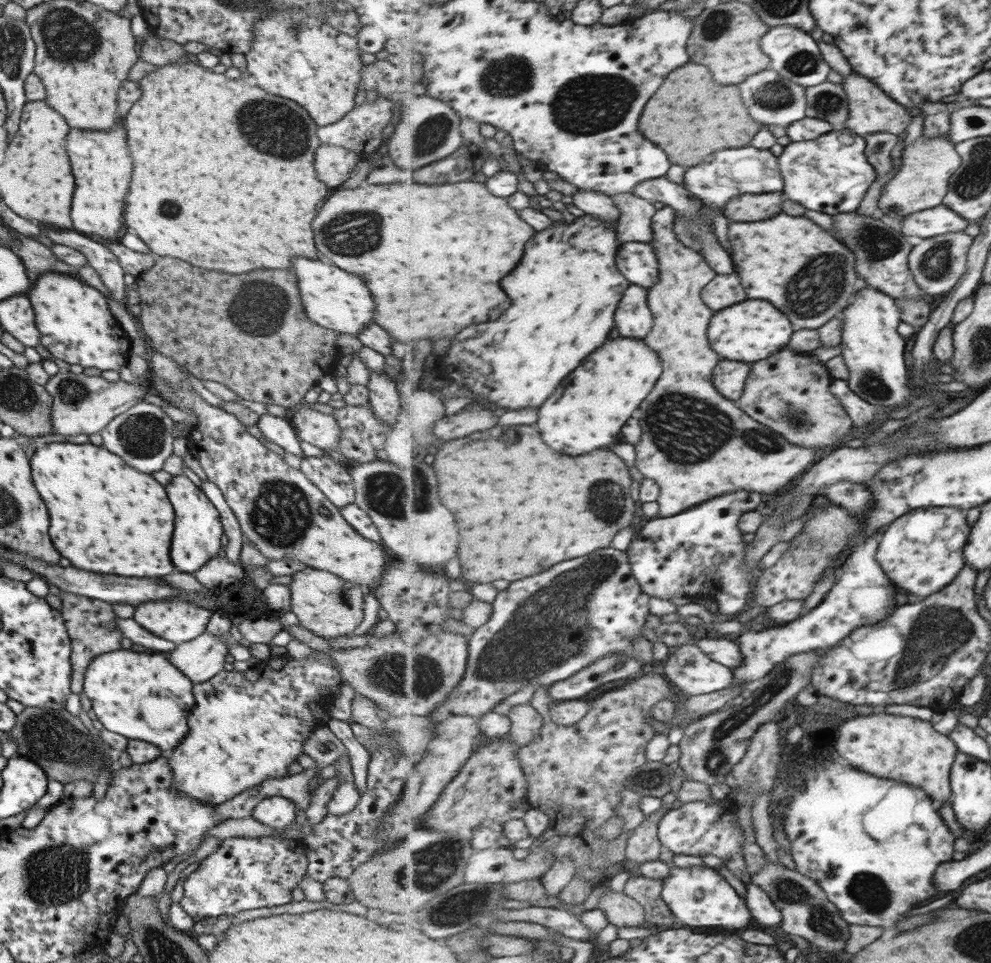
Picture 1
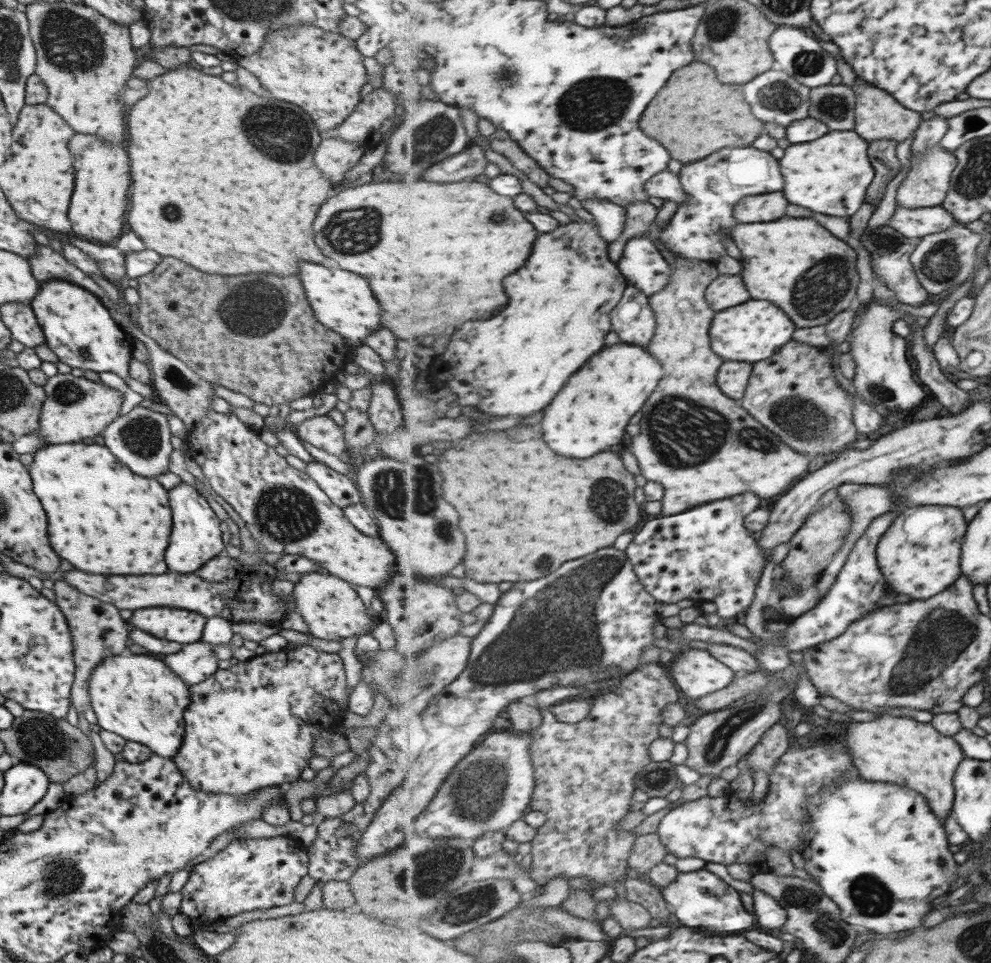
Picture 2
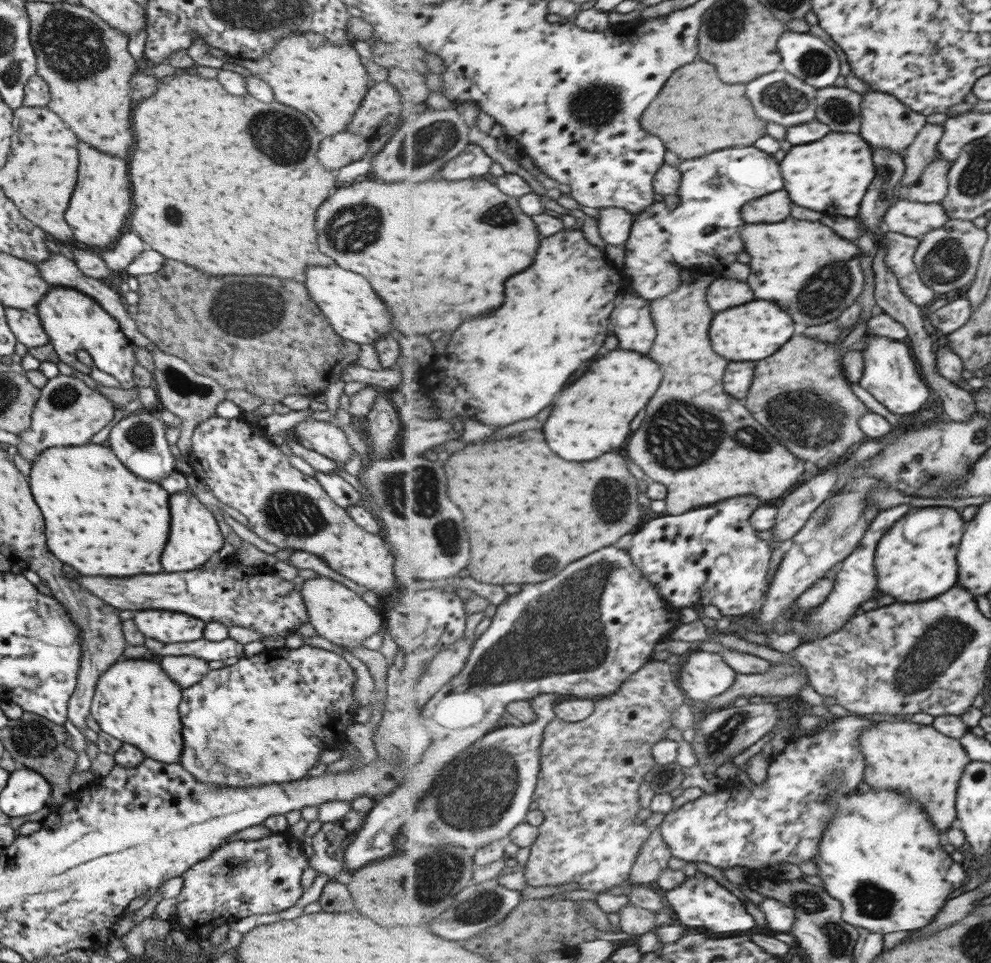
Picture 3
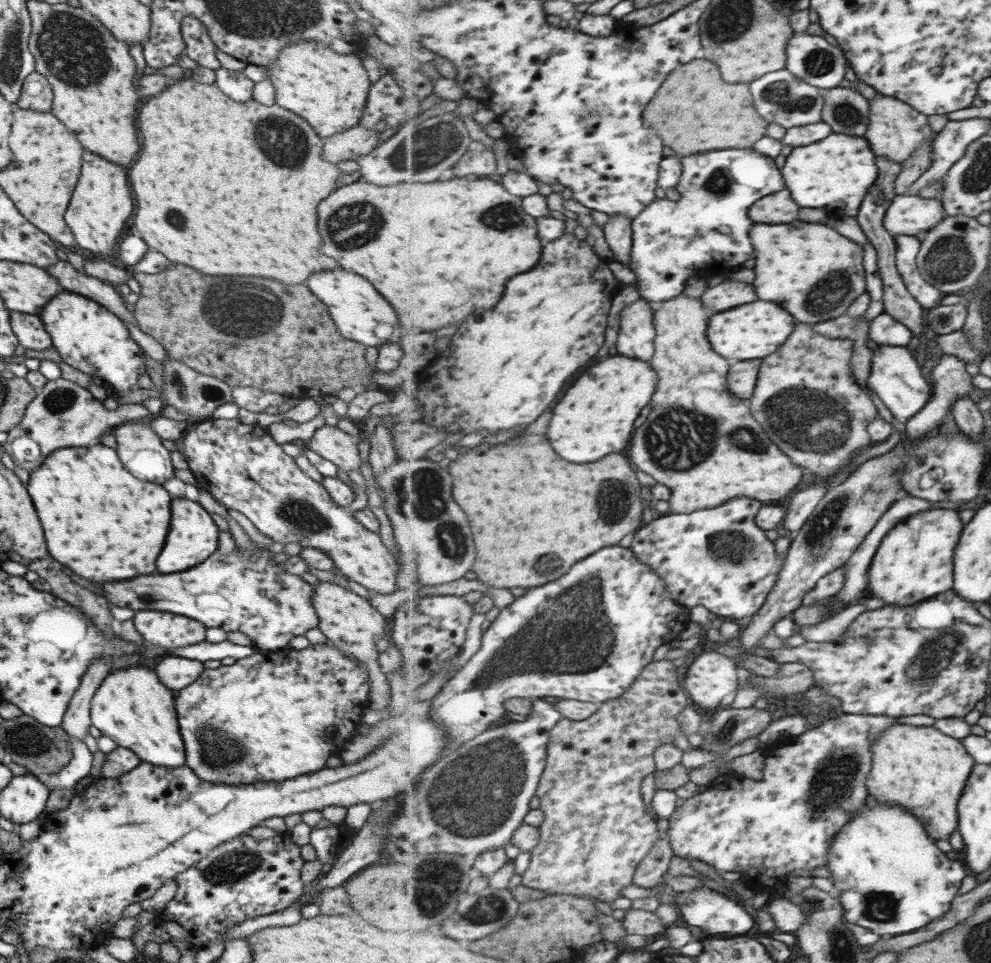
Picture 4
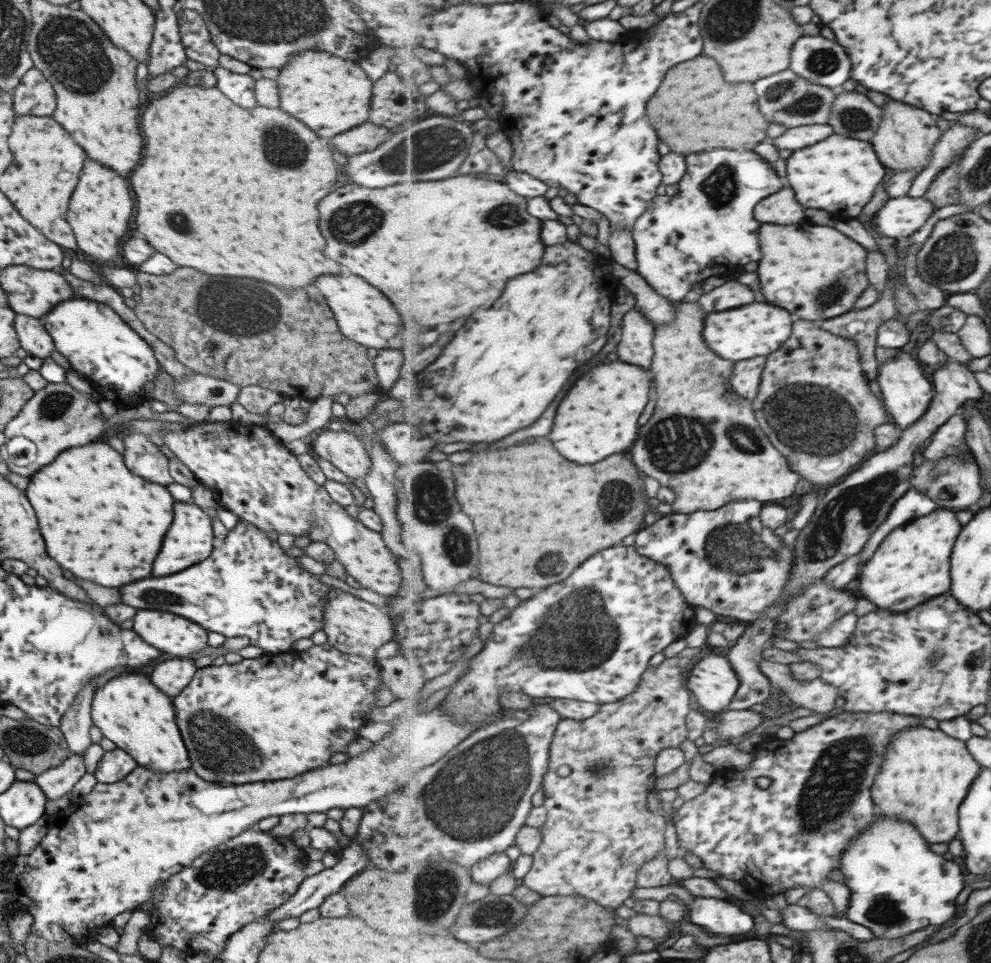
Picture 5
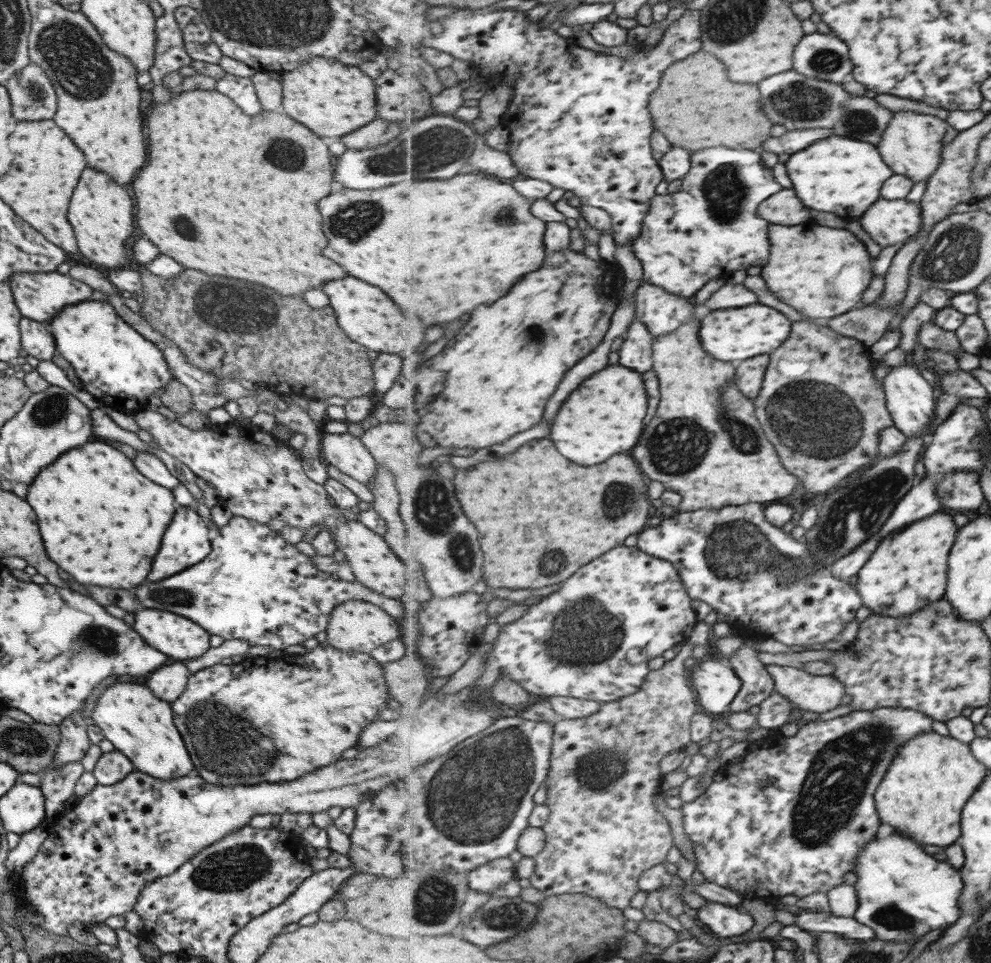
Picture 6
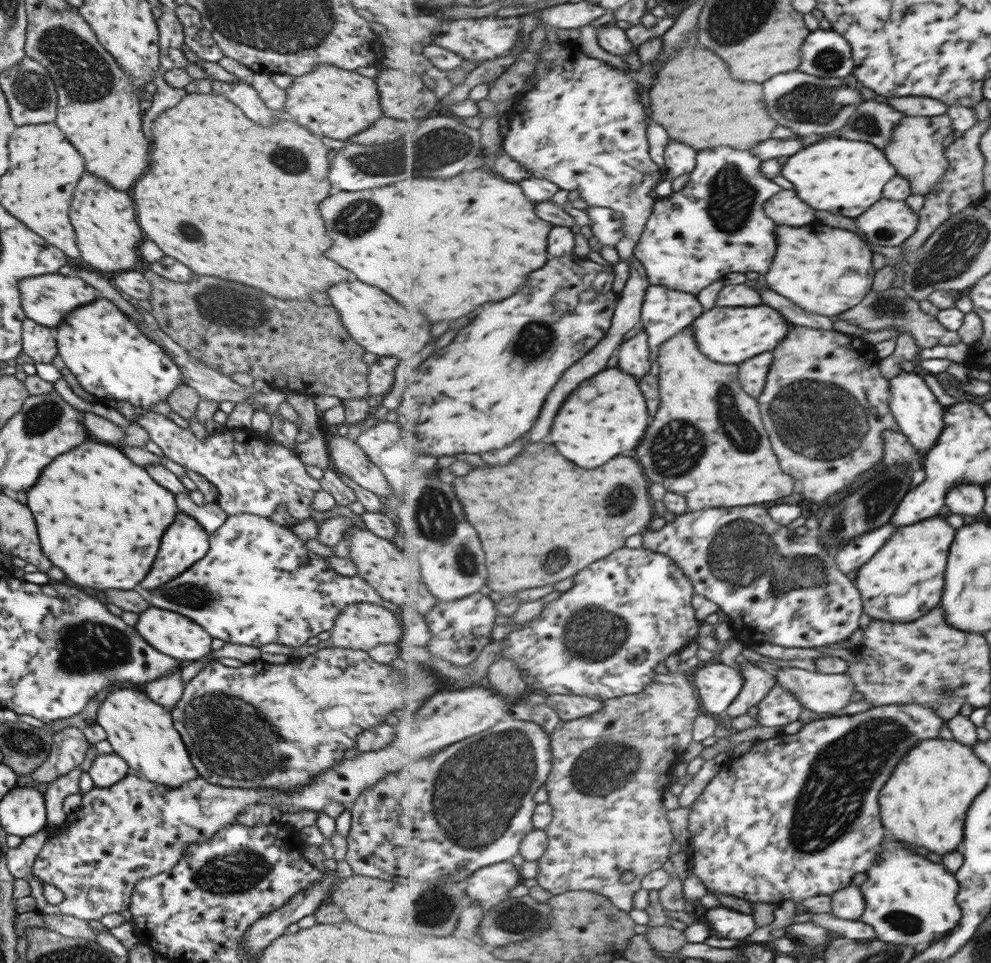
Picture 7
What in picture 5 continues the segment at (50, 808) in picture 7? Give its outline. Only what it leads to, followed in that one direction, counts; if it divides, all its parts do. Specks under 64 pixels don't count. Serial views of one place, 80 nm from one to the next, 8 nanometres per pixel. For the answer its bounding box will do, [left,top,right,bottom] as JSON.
[34,754,85,800]

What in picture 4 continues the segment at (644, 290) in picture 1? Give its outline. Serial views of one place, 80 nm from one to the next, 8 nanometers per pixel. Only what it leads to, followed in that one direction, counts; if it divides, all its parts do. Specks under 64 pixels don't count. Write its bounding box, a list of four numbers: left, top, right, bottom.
[619,298,656,362]

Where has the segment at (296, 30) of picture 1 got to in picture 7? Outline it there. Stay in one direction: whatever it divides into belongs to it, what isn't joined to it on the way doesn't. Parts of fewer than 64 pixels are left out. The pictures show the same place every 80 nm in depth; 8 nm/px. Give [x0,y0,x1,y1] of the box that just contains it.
[283,64,382,142]

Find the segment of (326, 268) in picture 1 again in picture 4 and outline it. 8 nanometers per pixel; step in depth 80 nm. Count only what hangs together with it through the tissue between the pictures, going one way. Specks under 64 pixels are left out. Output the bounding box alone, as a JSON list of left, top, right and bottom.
[307,268,401,348]

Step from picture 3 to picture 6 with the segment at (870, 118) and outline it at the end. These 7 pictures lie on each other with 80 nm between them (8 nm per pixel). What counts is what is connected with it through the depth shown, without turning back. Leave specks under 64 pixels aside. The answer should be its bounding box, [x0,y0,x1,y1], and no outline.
[878,111,948,182]

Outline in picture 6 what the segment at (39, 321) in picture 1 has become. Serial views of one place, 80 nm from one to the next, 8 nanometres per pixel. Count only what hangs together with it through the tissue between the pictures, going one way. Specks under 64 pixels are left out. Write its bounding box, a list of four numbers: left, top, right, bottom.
[47,300,173,414]

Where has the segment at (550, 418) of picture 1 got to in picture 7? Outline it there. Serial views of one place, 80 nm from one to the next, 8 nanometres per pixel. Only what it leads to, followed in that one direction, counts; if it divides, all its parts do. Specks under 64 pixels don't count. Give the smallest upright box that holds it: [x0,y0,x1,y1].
[551,368,649,468]

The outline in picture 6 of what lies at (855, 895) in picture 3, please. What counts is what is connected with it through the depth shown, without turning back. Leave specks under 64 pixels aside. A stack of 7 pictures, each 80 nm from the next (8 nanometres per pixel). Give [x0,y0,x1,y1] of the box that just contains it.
[854,829,964,941]

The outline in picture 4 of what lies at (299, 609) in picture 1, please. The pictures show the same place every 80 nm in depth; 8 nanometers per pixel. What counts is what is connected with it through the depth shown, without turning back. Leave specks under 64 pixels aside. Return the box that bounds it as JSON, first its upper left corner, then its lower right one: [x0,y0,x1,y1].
[312,581,390,711]

